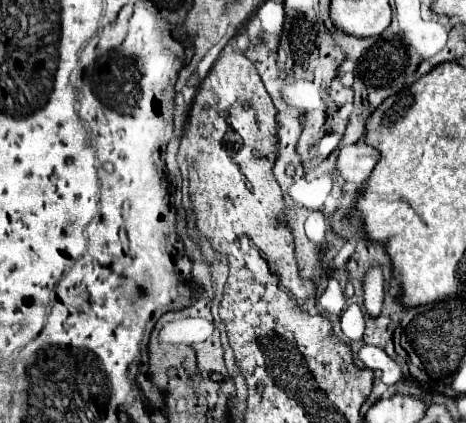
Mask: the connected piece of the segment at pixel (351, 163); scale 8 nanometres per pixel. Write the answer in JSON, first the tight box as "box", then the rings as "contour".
{"box":[338,141,380,185],"contour":[[[364,141],[346,145],[340,149],[338,173],[346,183],[362,185],[370,177],[378,159],[380,159],[380,153],[374,147],[366,145]]]}

